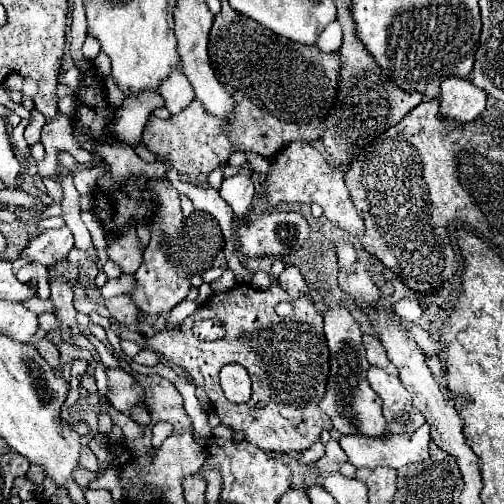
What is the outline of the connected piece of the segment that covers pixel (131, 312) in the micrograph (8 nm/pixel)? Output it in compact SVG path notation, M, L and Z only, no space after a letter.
M115 296L115 298L107 300L105 306L107 306L107 310L111 312L111 316L113 316L117 322L125 324L127 328L139 324L139 312L141 312L141 310L139 310L139 306L131 300L131 296Z

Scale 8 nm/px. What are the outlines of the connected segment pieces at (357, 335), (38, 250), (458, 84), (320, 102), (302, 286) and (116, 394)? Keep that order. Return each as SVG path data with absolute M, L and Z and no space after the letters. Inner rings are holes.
M335 306L325 312L325 338L331 352L331 372L327 380L325 396L321 398L321 410L331 418L333 428L341 434L361 434L371 438L387 438L389 428L381 412L381 400L367 384L369 362L365 358L365 348L361 344L361 330L351 312L341 306Z
M67 226L57 230L45 230L29 240L25 250L21 252L21 260L29 264L43 264L51 266L67 258L69 250L73 248L73 234Z
M447 78L441 84L441 106L439 112L443 118L457 124L473 122L483 110L487 94L481 88L475 88L469 80Z
M221 2L221 12L215 16L211 36L209 36L209 58L215 74L219 76L221 84L231 90L235 96L237 108L235 114L239 116L237 126L211 126L211 114L205 114L199 100L193 100L183 112L171 116L169 120L159 120L157 116L149 116L145 130L143 130L143 144L155 158L163 160L165 164L173 166L181 176L191 172L205 172L219 168L229 160L229 156L237 150L255 152L263 158L273 158L281 152L289 142L303 140L313 144L321 138L323 120L327 118L329 110L335 106L335 98L339 94L339 76L341 76L341 54L339 52L323 52L317 46L303 46L281 38L267 30L265 26L257 24L255 20L237 14L227 2Z
M287 266L287 268L281 272L281 276L279 276L279 286L283 286L287 292L291 292L291 294L295 294L295 296L307 292L307 284L305 284L305 280L303 280L303 276L301 276L301 272L299 272L297 266Z
M111 368L107 376L109 376L107 398L111 400L115 410L131 416L131 408L145 404L143 386L139 386L127 372L123 372L121 368Z

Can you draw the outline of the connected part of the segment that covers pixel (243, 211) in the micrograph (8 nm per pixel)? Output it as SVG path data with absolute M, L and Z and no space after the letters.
M235 174L231 178L225 178L219 194L233 208L233 214L237 218L245 218L253 202L251 174Z

